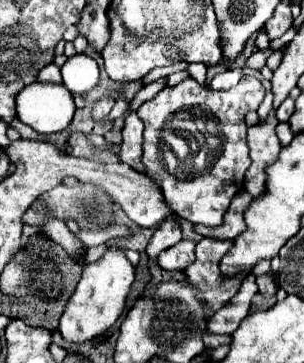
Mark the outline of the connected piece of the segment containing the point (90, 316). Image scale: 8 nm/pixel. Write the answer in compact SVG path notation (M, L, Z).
M107 247L105 255L99 261L85 265L83 277L67 303L65 313L61 315L61 321L59 321L61 335L73 343L81 343L81 341L103 335L119 319L119 315L125 309L125 299L129 295L133 275L135 275L135 269L125 257L123 247Z

